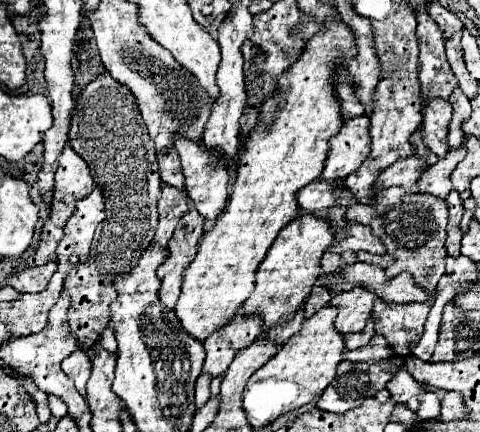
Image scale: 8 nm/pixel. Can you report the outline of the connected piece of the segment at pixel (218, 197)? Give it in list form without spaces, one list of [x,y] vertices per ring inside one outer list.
[[[176,135],[176,139],[174,139],[174,147],[182,161],[188,197],[194,201],[194,207],[202,217],[214,221],[226,207],[228,181],[230,181],[228,169],[226,169],[222,157],[218,157],[220,155],[218,149],[208,149],[202,141],[190,141],[188,137],[180,137],[180,135]]]

